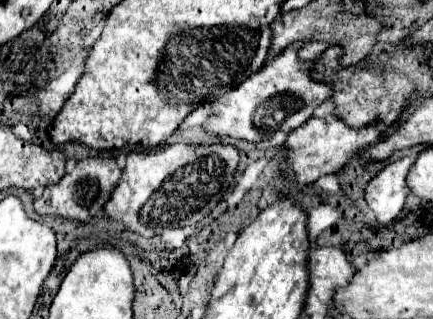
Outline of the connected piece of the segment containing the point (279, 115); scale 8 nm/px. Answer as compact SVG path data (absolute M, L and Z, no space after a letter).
M289 46L283 54L271 56L257 74L251 74L243 84L211 102L211 114L203 130L217 138L241 138L259 144L269 140L269 134L273 136L281 130L291 132L305 124L315 108L331 96L331 88L309 78L309 66L299 62L297 48Z

